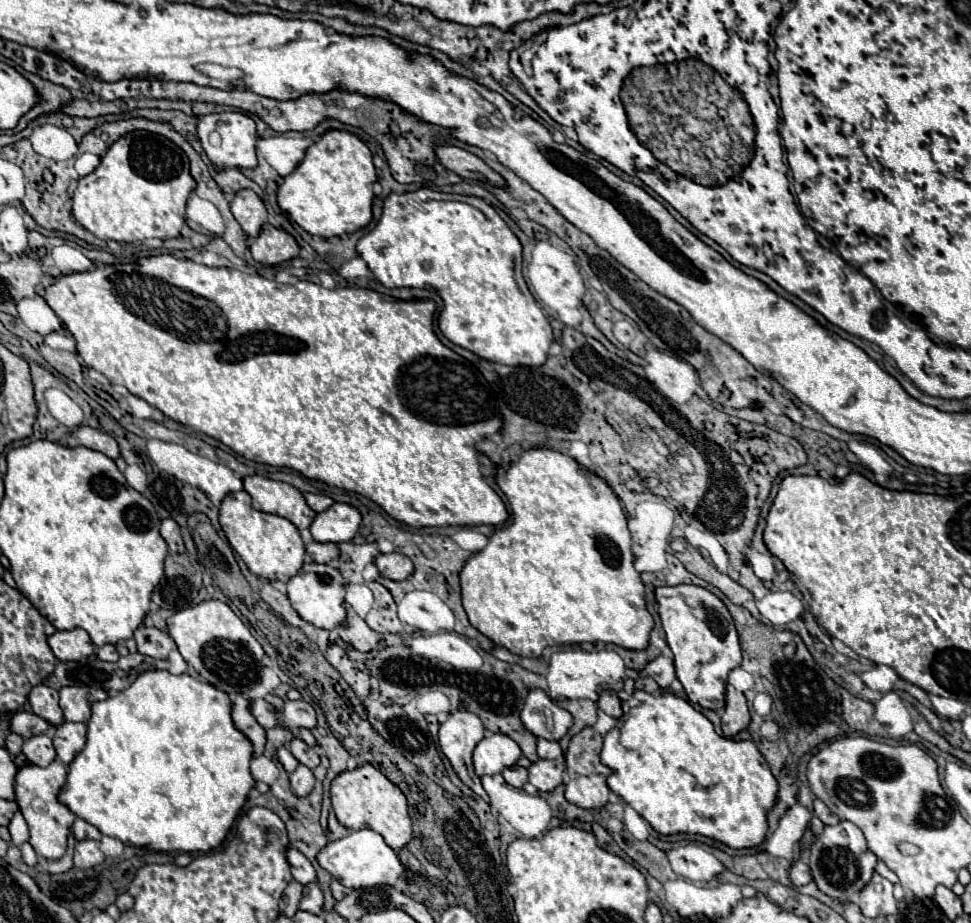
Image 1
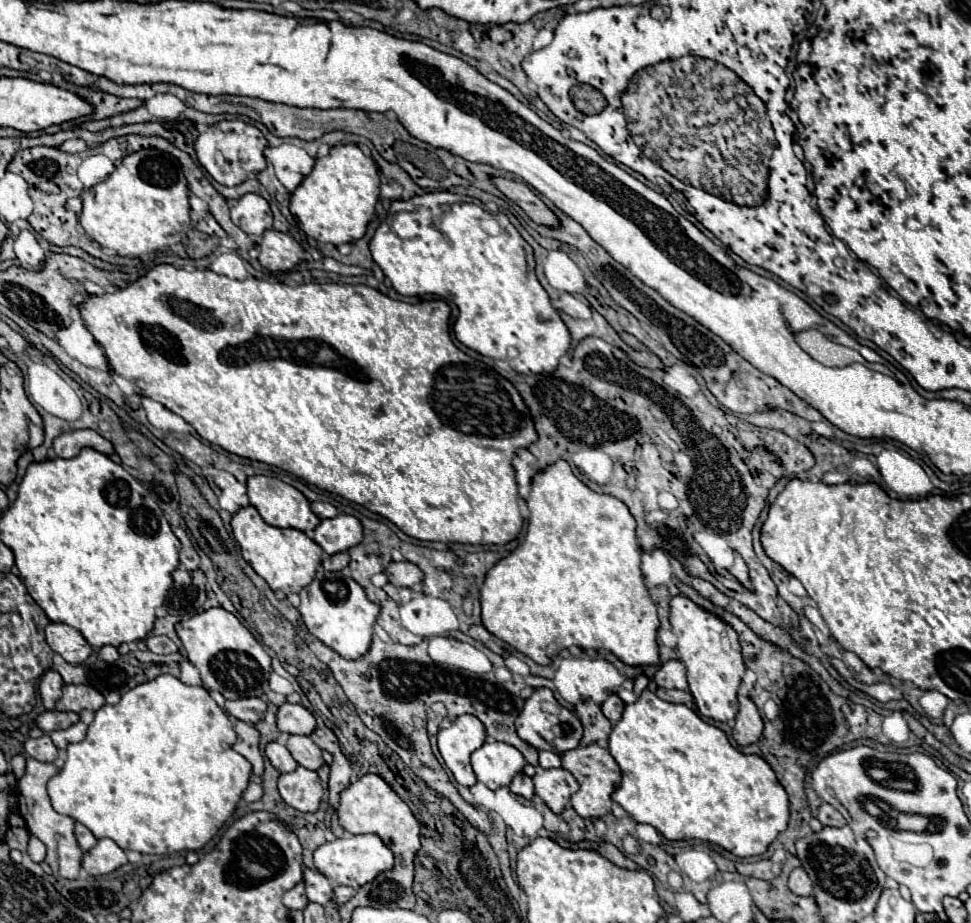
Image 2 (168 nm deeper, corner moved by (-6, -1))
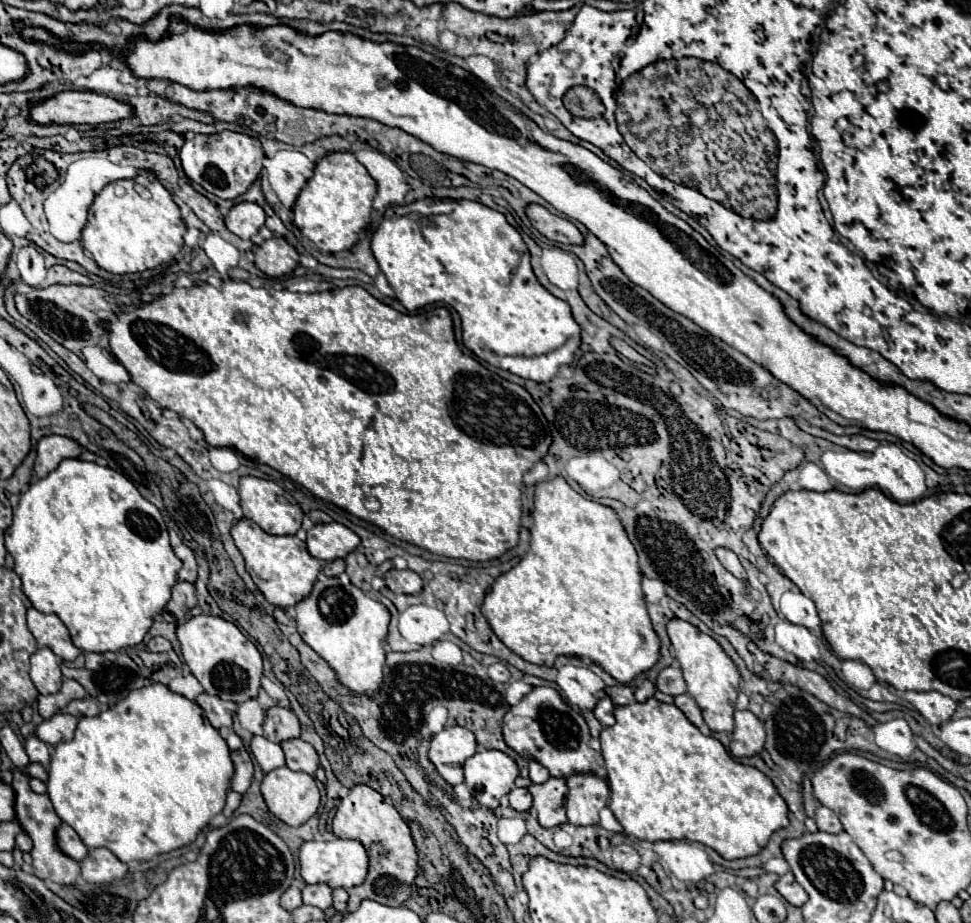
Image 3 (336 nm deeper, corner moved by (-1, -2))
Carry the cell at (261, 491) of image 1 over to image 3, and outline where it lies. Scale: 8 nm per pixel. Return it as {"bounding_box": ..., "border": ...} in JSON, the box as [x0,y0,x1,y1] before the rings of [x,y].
{"bounding_box":[239,477,303,535],"border":[[[241,477],[239,497],[241,497],[243,515],[247,519],[255,521],[265,533],[269,533],[269,535],[295,535],[301,529],[301,521],[303,521],[301,507],[275,481],[259,479],[259,477]]]}

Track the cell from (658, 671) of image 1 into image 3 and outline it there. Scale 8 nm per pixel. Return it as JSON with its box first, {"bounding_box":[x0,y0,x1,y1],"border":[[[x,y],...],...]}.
{"bounding_box":[655,667,687,697],"border":[[[665,667],[659,673],[655,685],[657,685],[659,691],[663,691],[667,695],[673,695],[673,697],[675,695],[683,695],[687,691],[687,685],[685,685],[685,679],[683,679],[681,671],[675,669],[675,667]]]}

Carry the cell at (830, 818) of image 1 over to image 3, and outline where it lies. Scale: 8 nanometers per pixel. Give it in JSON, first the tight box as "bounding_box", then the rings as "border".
{"bounding_box":[815,807,843,833],"border":[[[819,807],[817,815],[815,815],[815,821],[817,821],[817,827],[825,833],[841,833],[843,831],[843,825],[841,825],[839,817],[829,807]]]}

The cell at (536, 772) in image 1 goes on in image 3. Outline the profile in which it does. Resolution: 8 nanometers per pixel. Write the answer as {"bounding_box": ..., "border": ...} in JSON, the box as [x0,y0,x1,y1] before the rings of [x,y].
{"bounding_box":[529,777,567,827],"border":[[[551,777],[543,785],[529,787],[533,795],[533,809],[537,811],[537,819],[541,827],[559,827],[567,823],[565,815],[565,797],[567,797],[567,783],[563,779]]]}

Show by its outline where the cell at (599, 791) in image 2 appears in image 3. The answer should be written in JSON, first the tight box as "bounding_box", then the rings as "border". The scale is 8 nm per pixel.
{"bounding_box":[567,775,609,825],"border":[[[571,775],[567,777],[567,821],[571,825],[597,825],[599,811],[607,805],[609,785],[597,775]]]}

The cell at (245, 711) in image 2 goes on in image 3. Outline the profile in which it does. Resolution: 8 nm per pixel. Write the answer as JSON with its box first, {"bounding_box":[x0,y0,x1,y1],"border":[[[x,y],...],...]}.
{"bounding_box":[193,693,237,729],"border":[[[207,693],[197,695],[193,701],[203,709],[203,715],[207,717],[207,721],[215,729],[231,727],[233,715],[235,715],[235,707],[237,707],[233,701],[223,701],[219,697],[213,697],[213,695],[207,695]]]}

